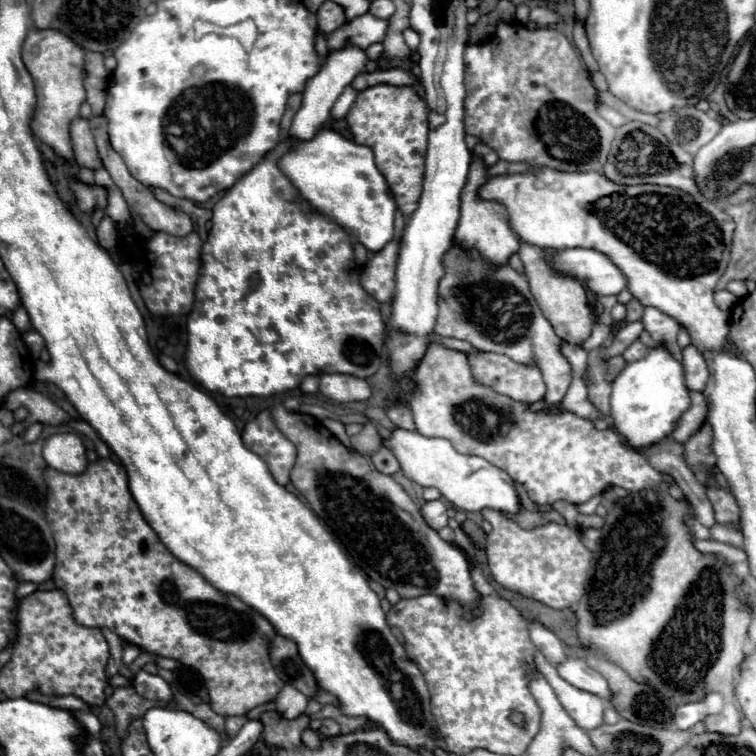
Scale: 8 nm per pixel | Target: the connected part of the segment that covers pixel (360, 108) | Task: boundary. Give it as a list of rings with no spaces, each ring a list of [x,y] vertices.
[[[378,84],[358,94],[346,120],[354,134],[354,142],[372,148],[376,166],[386,176],[398,208],[404,216],[410,216],[418,206],[422,190],[422,168],[428,138],[428,114],[424,102],[412,94],[410,86],[398,88]]]

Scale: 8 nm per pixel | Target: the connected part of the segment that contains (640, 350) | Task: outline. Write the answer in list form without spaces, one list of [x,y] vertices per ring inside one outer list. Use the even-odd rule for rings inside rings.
[[[636,340],[636,342],[634,342],[634,344],[632,344],[632,346],[630,346],[622,356],[624,356],[626,362],[634,362],[634,360],[644,358],[644,356],[648,354],[648,350],[650,350],[648,346],[644,346],[640,340]]]

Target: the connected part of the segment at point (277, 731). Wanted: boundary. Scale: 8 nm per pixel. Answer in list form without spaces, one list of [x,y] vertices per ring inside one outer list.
[[[264,714],[260,718],[264,722],[264,740],[270,746],[296,750],[302,746],[302,732],[308,728],[310,718],[300,716],[296,720],[286,720],[280,714]]]

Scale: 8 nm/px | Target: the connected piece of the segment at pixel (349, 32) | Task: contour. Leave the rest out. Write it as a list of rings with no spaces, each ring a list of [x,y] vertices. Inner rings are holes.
[[[372,14],[358,16],[354,20],[346,22],[344,26],[340,26],[340,30],[334,30],[332,34],[326,36],[328,48],[344,50],[344,46],[356,46],[356,48],[366,50],[368,46],[384,40],[386,26],[388,26],[386,20],[374,18]]]

